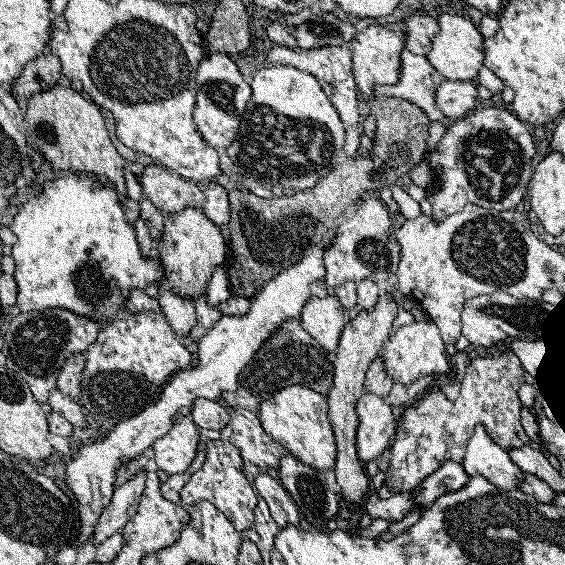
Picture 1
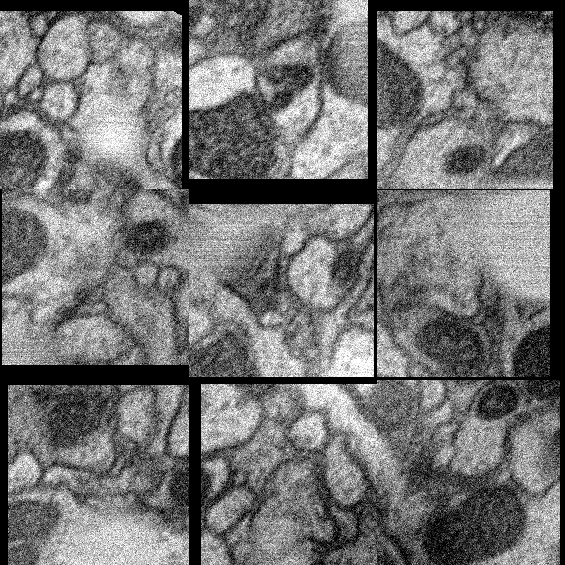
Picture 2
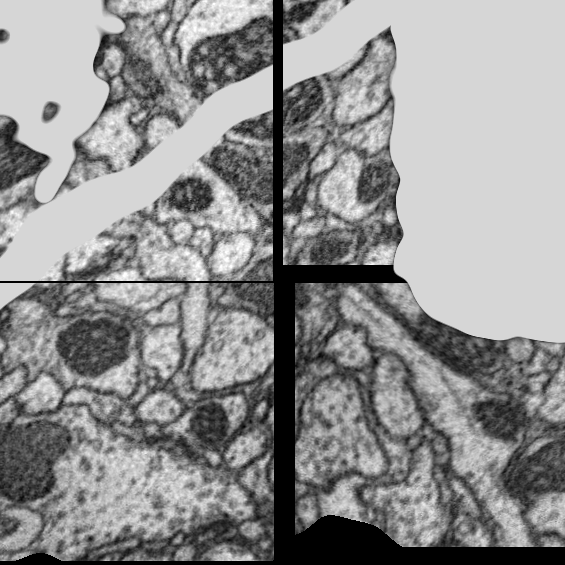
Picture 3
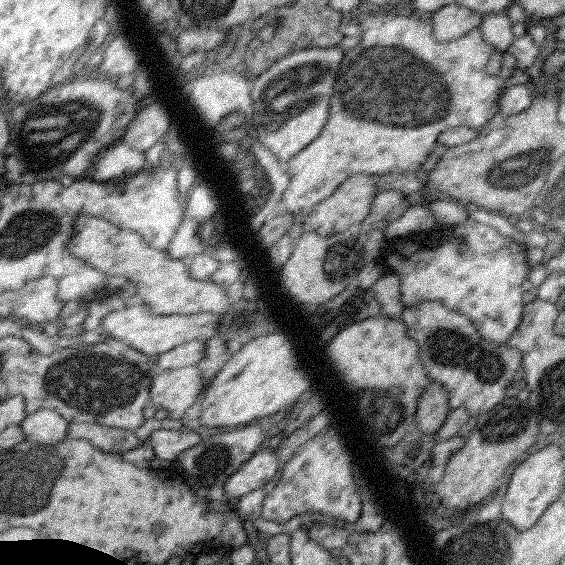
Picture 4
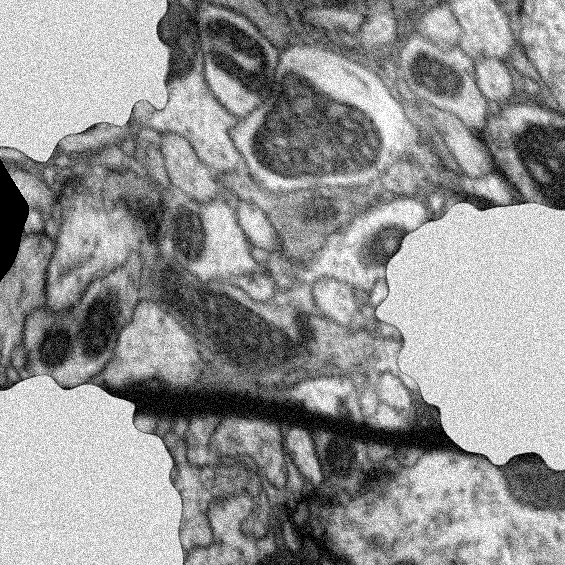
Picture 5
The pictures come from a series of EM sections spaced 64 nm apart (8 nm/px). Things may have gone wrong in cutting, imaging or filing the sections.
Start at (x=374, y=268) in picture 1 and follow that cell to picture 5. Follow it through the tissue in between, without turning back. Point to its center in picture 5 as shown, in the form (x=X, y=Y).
(x=394, y=233)

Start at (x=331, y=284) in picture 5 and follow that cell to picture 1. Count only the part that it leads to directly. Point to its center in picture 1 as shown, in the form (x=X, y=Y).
(x=325, y=317)

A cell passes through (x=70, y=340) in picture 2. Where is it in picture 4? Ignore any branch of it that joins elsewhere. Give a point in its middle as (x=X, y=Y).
(x=151, y=334)

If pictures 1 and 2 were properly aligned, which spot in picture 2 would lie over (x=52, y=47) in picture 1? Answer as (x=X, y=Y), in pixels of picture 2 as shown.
(x=462, y=86)

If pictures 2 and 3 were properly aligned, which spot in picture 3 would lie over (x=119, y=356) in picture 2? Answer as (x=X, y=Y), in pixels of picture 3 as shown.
(x=151, y=308)

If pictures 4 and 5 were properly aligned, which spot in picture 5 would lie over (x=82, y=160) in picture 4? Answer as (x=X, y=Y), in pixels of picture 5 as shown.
(x=527, y=194)

